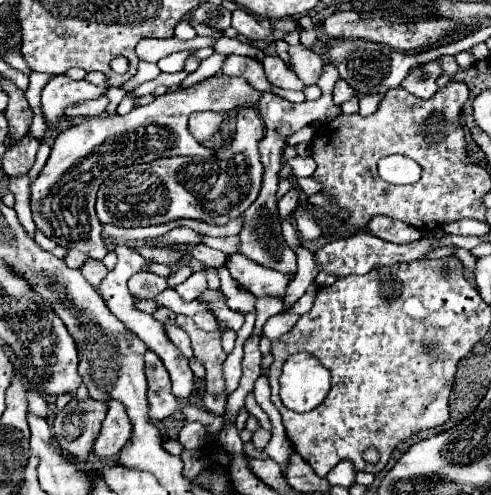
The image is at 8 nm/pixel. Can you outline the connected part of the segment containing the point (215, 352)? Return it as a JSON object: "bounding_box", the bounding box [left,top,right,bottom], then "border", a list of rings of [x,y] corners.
{"bounding_box":[177,314,227,394],"border":[[[179,314],[177,326],[181,326],[189,338],[191,338],[191,348],[197,360],[205,364],[207,370],[207,392],[219,394],[225,388],[225,378],[223,378],[223,362],[227,358],[223,346],[221,346],[221,334],[215,332],[205,332],[195,326],[195,322],[188,316]]]}

